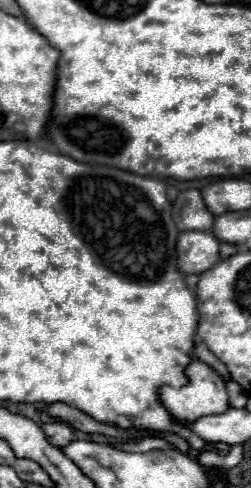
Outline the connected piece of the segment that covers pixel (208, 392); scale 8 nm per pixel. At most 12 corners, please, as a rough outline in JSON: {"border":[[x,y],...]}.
{"border":[[192,356],[182,388],[162,386],[162,406],[178,420],[222,414],[224,380]]}

